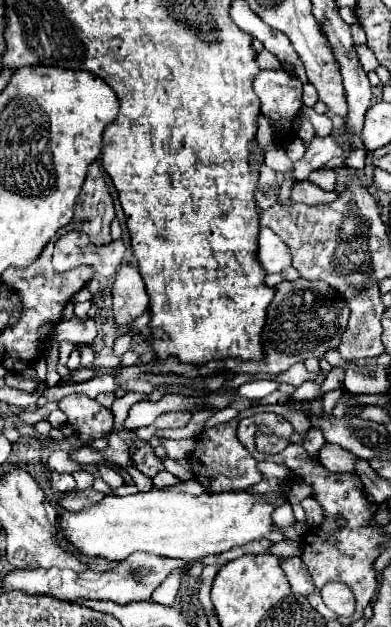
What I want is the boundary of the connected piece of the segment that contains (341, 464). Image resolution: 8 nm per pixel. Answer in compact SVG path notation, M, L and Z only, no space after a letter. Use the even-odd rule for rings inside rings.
M324 444L318 452L320 464L328 468L330 472L352 472L352 462L356 462L354 454L348 454L348 450L340 450L340 446Z

